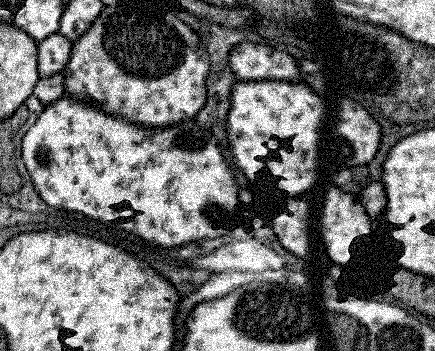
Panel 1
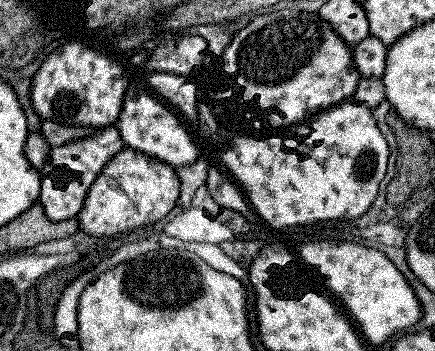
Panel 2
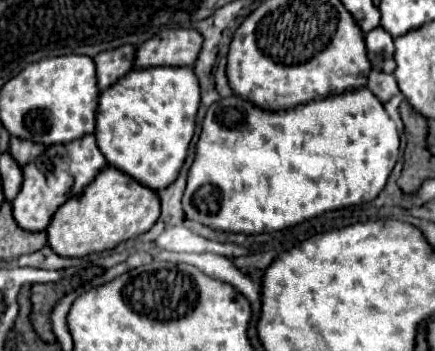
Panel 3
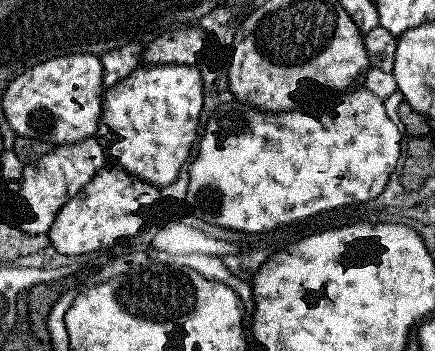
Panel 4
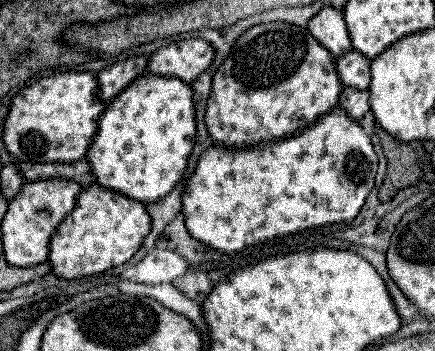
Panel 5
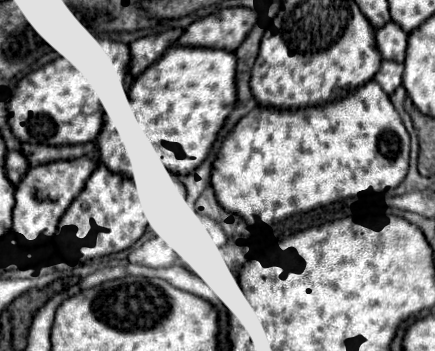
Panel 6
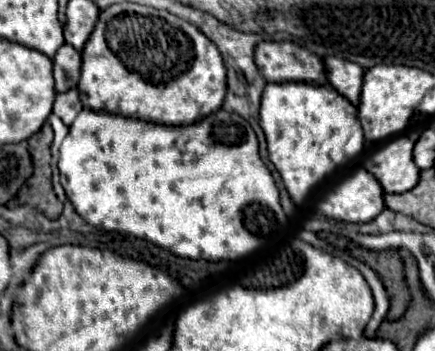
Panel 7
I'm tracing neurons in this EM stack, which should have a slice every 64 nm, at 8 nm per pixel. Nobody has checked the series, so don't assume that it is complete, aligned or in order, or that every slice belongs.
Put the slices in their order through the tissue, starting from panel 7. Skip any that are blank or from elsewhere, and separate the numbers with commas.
7, 3, 4, 1, 2, 6, 5

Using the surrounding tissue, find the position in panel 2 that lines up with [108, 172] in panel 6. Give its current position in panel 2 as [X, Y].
[136, 150]

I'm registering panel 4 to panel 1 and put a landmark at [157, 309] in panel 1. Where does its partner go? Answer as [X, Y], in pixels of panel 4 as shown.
[264, 296]

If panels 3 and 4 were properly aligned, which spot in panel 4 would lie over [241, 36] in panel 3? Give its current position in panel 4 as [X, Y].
[241, 36]

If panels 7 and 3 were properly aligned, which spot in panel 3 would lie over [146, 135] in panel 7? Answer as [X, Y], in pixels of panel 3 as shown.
[307, 116]

